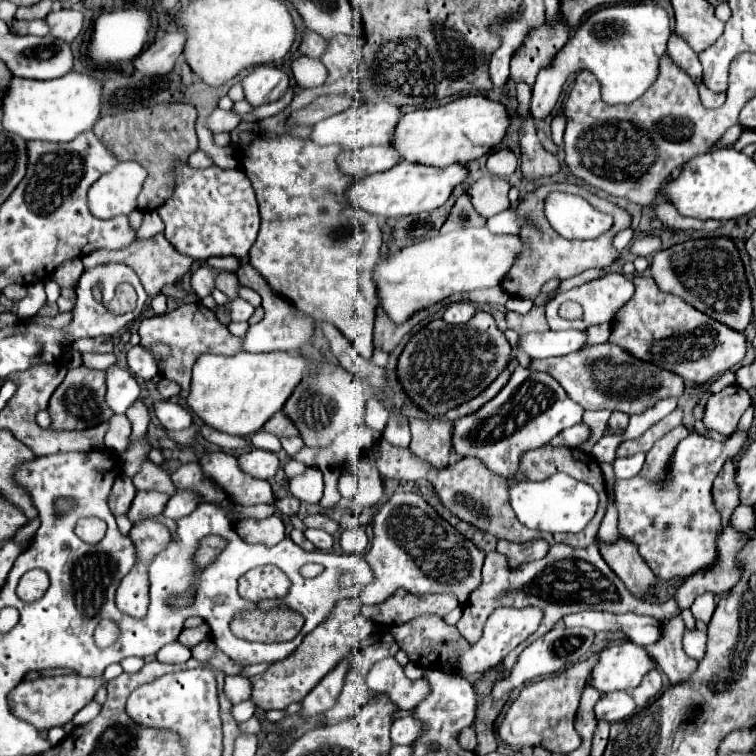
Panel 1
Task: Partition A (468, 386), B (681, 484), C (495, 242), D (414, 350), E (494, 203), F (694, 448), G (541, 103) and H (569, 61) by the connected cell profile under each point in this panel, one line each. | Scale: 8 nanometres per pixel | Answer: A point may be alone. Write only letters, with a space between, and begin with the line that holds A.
A D
B F
C
E
G H

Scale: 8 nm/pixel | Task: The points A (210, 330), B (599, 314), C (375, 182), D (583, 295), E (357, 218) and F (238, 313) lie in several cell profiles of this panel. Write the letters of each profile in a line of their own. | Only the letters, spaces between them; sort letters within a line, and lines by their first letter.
A
B D
C
E
F

